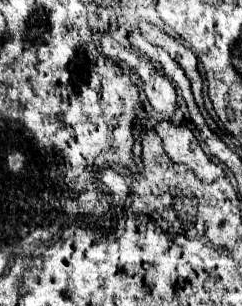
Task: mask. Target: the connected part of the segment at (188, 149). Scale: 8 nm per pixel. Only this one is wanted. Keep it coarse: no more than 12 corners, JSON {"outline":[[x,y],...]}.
{"outline":[[162,121],[156,133],[174,163],[204,183],[224,177],[184,125]]}

